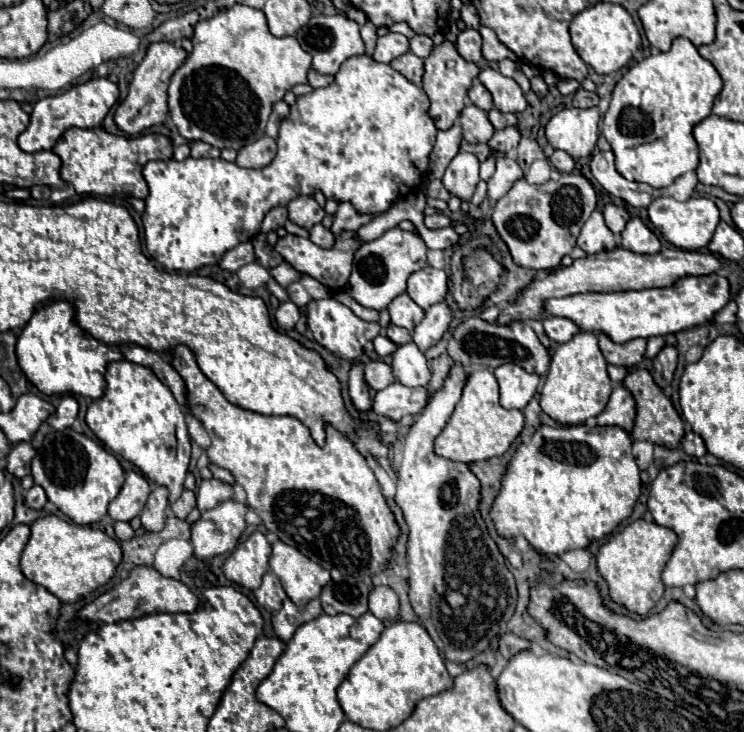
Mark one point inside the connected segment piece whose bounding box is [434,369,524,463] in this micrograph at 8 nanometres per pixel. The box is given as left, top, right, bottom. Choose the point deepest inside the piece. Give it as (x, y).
(480, 428)

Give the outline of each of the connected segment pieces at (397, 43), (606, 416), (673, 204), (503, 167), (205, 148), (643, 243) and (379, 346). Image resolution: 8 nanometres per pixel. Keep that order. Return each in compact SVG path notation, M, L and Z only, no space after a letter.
M388 33L384 37L378 37L376 51L374 51L372 59L376 59L378 63L390 63L392 59L404 55L406 51L410 51L408 39L400 33Z
M620 383L612 389L608 405L598 415L600 425L618 425L626 431L632 431L636 419L636 401L632 393Z
M660 195L648 207L648 215L650 215L650 221L662 231L666 241L670 241L672 245L676 245L680 249L686 249L686 251L704 249L712 241L716 225L720 223L718 207L714 205L714 201L710 201L706 197L690 197L688 201L680 203L672 197L662 197Z
M504 155L498 157L496 159L496 171L494 171L492 179L488 181L490 199L496 201L496 199L504 197L510 191L510 187L514 185L514 181L518 181L520 177L522 177L522 169L514 159L504 157Z
M192 141L190 143L190 149L192 149L192 157L220 157L220 149L218 147L212 147L208 143L202 143L202 141Z
M640 217L628 221L628 227L622 231L620 245L634 253L660 253L660 239L654 235L652 229L648 229L648 225Z
M378 335L378 337L374 339L374 351L376 351L378 357L386 357L386 355L394 353L396 349L398 349L398 345L392 343L392 341L388 341L384 335Z

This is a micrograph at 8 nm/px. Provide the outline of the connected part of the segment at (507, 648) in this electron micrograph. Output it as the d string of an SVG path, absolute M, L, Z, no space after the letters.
M506 633L506 635L500 637L500 653L502 653L506 659L518 655L518 653L524 651L524 649L530 649L530 643L528 643L526 639L520 639L520 637L512 635L512 633Z

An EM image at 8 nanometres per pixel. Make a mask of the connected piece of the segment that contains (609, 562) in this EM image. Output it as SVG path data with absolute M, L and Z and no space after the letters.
M636 519L634 523L612 535L610 541L604 543L596 555L598 571L608 581L610 597L622 603L628 611L646 615L664 593L662 569L670 559L676 543L678 535L672 529L662 527L654 521L648 523L644 519Z

